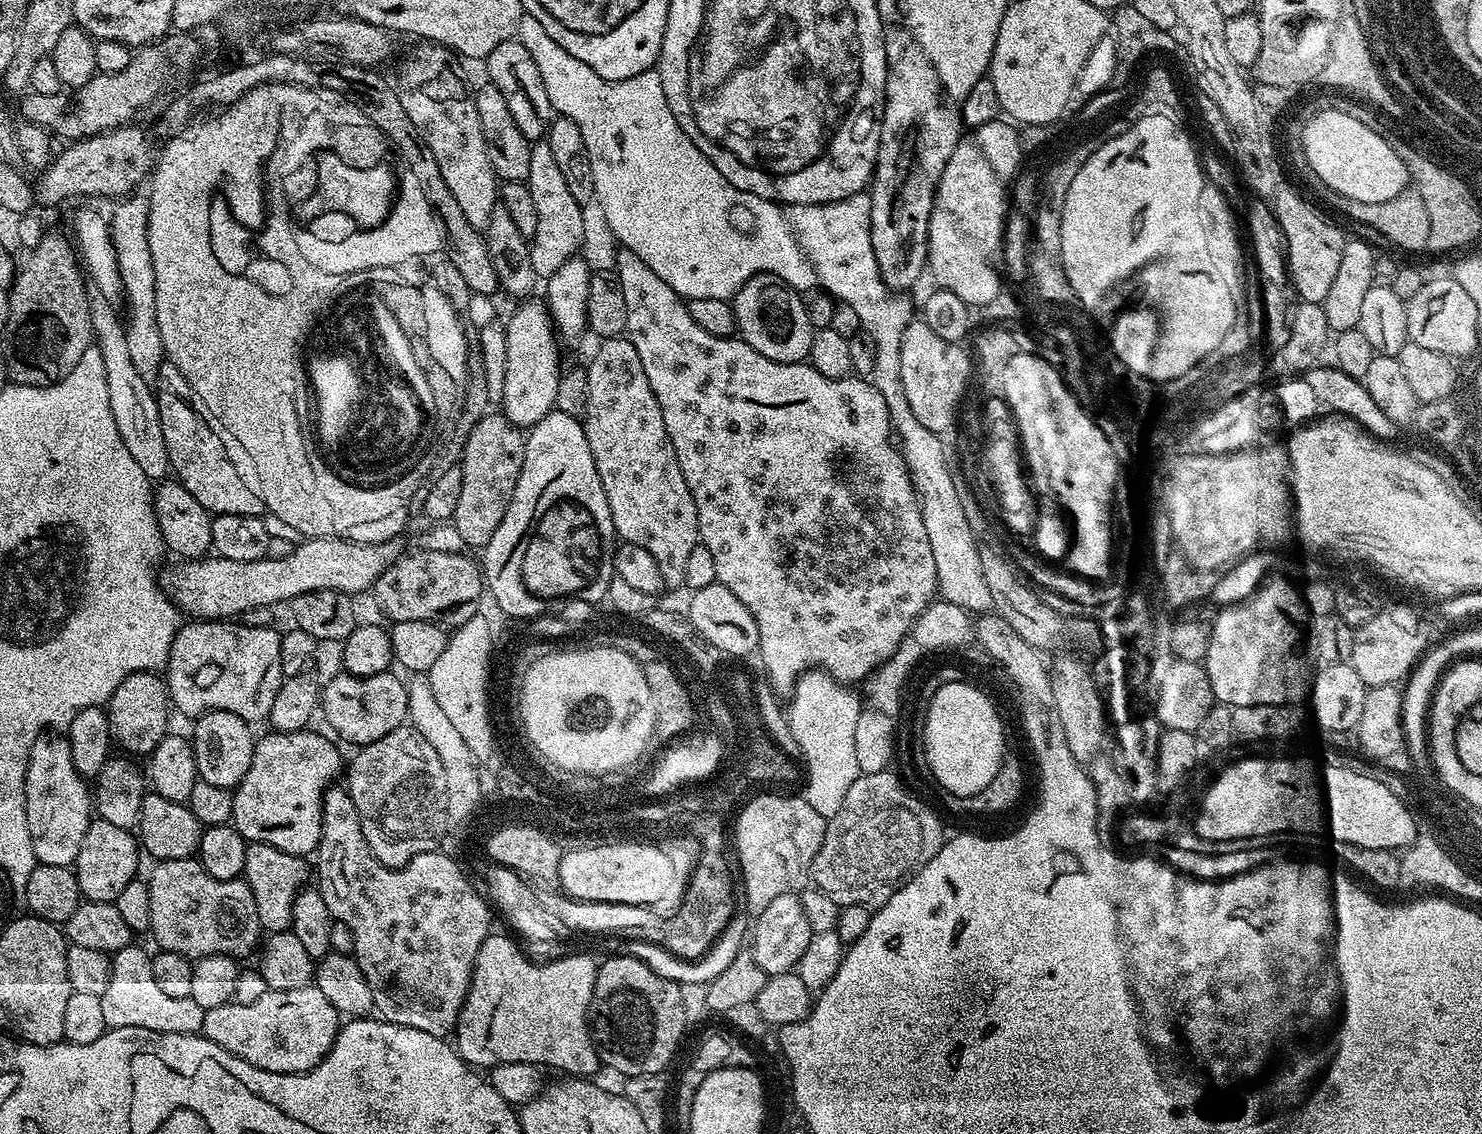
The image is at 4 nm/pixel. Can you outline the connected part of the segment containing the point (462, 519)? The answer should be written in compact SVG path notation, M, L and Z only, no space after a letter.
M503 414L484 416L469 430L468 437L464 440L464 457L458 460L458 467L462 470L462 490L458 493L458 507L454 510L450 521L469 549L482 550L488 545L490 538L494 538L494 530L498 530L510 506L510 498L514 498L514 486L518 486L518 474L522 474L525 439L525 433L517 425L511 424Z

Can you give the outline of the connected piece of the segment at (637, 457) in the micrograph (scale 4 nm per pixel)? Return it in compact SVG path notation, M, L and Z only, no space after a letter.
M623 335L597 344L592 361L586 364L589 402L582 423L602 490L606 490L606 502L610 502L616 535L621 541L650 550L658 562L663 587L679 589L686 574L686 558L700 538L694 498L682 478L678 454L666 434L666 422L662 422L662 410L650 390L638 350Z

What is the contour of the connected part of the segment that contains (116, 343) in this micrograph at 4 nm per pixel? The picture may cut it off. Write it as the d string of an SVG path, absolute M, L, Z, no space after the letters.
M96 291L91 293L88 305L92 334L98 338L102 362L106 366L106 391L110 394L110 414L114 414L118 434L122 434L122 442L126 442L126 450L130 450L134 462L138 462L142 474L146 474L150 481L163 481L167 477L164 475L169 475L170 469L166 454L166 438L162 438L162 418L158 418L158 402L153 385L144 380L142 374L138 374L138 369L134 367L128 349L126 328L122 323L121 313L120 316L116 313L117 305L111 304Z

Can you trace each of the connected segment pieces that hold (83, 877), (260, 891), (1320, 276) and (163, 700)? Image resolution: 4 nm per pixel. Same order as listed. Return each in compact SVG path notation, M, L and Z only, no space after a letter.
M99 818L93 819L92 825L86 830L86 838L82 838L82 850L78 850L74 865L81 897L88 902L113 903L124 887L137 879L140 856L141 845L131 831Z
M249 843L242 879L254 894L254 902L258 906L258 922L265 933L291 929L294 898L298 898L300 891L309 883L308 876L310 880L310 864L305 857L274 850L274 846Z
M1280 186L1276 189L1274 207L1284 231L1284 247L1288 250L1288 275L1295 295L1305 304L1323 304L1338 274L1346 236L1340 233L1338 225L1331 224L1315 208L1317 205L1309 200L1299 196L1292 188Z
M154 672L130 674L122 682L122 686L118 686L118 690L114 690L114 694L108 699L106 711L115 747L125 748L123 750L125 753L136 758L151 756L158 742L162 742L162 738L170 732L168 728L170 701L165 677Z

